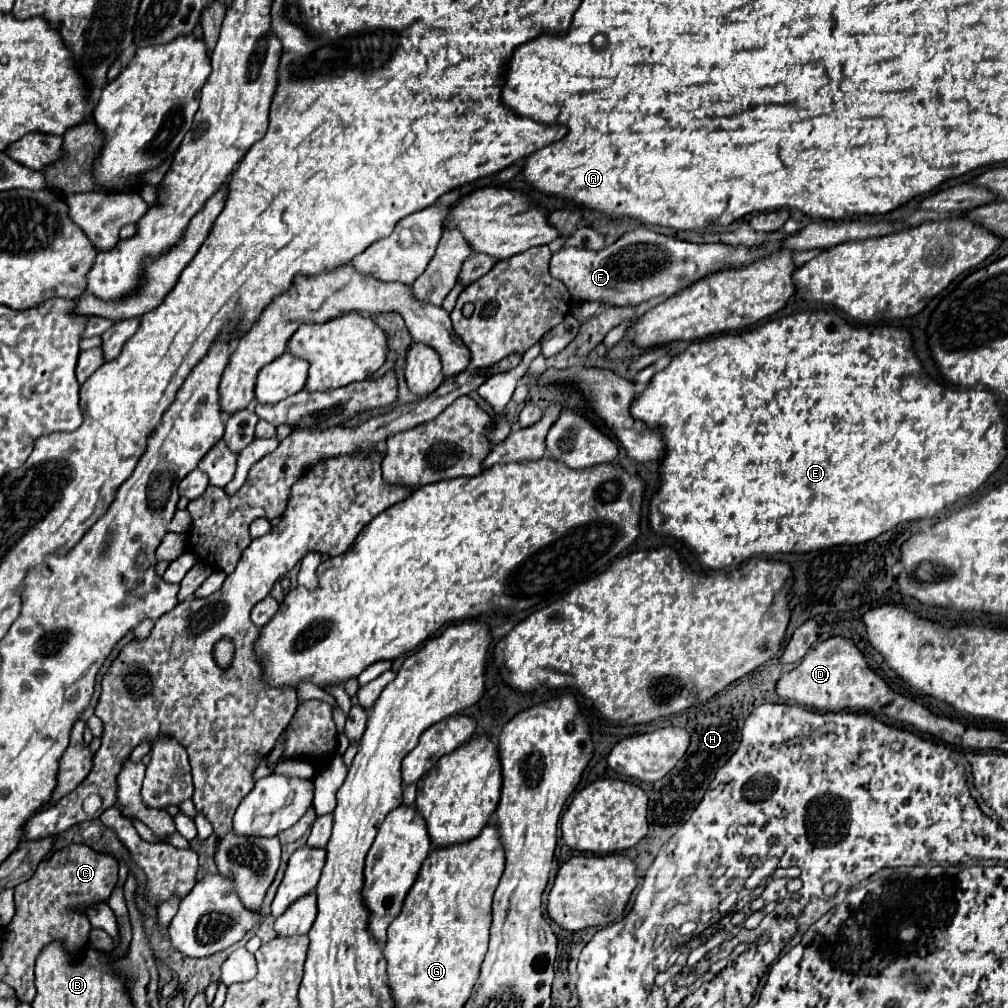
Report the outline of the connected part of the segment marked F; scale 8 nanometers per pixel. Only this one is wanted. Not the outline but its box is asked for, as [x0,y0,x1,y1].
[551,228,763,306]

